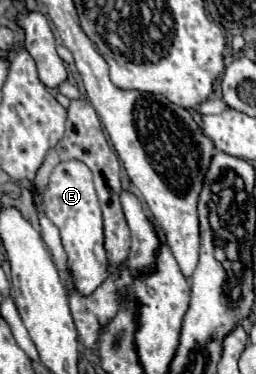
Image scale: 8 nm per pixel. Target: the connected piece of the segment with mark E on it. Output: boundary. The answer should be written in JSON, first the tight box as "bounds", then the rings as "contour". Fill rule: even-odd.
{"bounds":[42,161,106,293],"contour":[[[64,161],[60,163],[50,177],[48,189],[42,193],[44,209],[48,219],[60,229],[62,245],[68,253],[70,271],[76,279],[76,287],[80,293],[92,293],[104,277],[106,271],[106,251],[104,251],[104,235],[102,235],[102,215],[98,211],[98,199],[92,185],[92,173],[82,161]]]}

